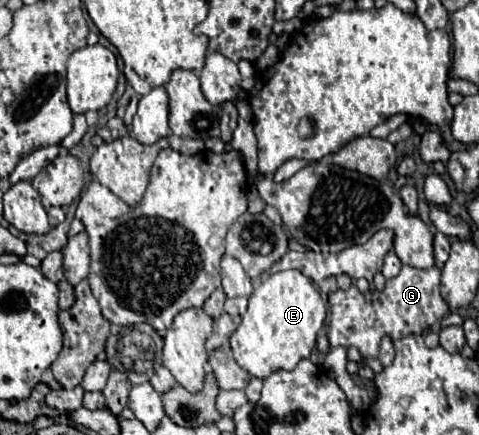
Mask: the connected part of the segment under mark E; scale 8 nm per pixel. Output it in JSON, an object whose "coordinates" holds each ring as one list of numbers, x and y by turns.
{"coordinates":[[279,271,259,283,249,297,249,309,231,335,235,361,253,377,265,379,277,369,291,371,315,347,317,331,323,327,327,307,311,279,301,271]]}

